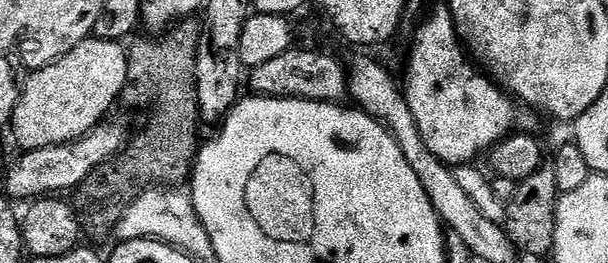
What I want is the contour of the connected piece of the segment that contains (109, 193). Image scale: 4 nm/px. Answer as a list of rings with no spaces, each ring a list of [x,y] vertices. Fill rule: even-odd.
[[[195,20],[176,22],[166,32],[147,37],[151,38],[132,41],[127,50],[128,83],[122,97],[125,102],[127,98],[131,106],[151,106],[151,119],[117,157],[98,166],[73,194],[79,229],[95,242],[103,242],[114,235],[117,224],[144,190],[175,188],[186,183],[199,154],[201,119],[197,104],[195,51],[201,37],[200,23]]]

